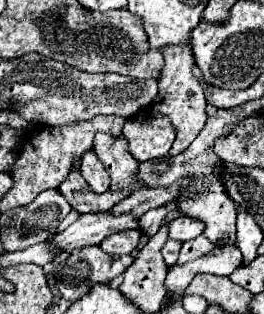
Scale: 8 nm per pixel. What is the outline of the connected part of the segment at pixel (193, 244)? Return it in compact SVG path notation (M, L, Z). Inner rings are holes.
M198 236L194 240L188 240L182 244L182 250L180 250L180 258L178 258L178 264L186 264L186 262L192 262L204 254L208 254L210 250L214 248L214 244L204 238L204 236Z

